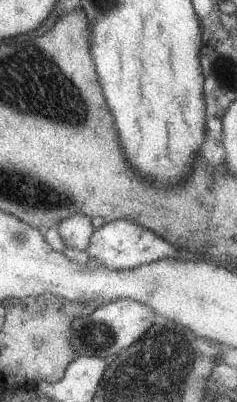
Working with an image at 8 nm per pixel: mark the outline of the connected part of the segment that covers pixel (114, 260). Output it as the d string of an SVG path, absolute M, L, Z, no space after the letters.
M113 220L95 230L89 240L86 253L89 258L94 258L103 267L108 267L109 269L133 269L144 263L159 261L165 256L173 256L173 258L179 256L179 252L171 244L163 242L153 232L133 224L129 220Z

